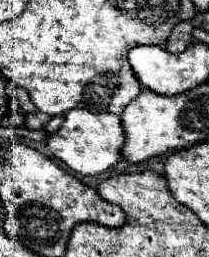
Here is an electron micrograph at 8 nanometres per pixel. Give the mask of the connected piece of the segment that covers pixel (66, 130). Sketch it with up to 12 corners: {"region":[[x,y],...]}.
{"region":[[70,110],[48,148],[94,176],[122,160],[120,116]]}

